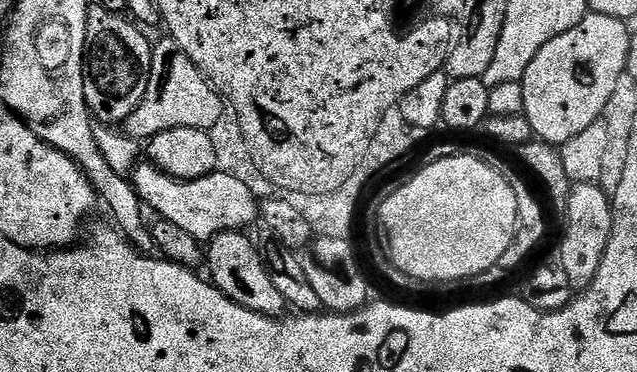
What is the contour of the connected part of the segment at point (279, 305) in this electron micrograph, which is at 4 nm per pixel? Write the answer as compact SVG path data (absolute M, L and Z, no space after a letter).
M245 232L221 233L210 238L206 250L206 265L209 280L228 299L237 305L248 307L257 313L264 313L268 317L282 317L288 306L284 295L276 291L274 275L270 272L261 248L254 246L254 241Z

